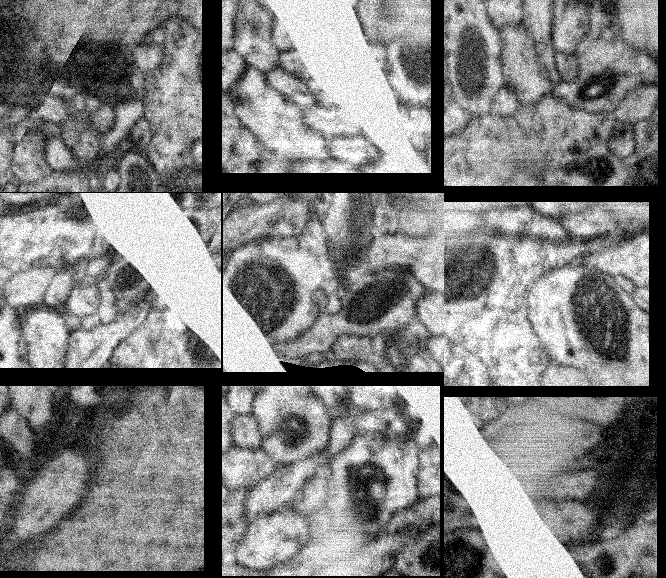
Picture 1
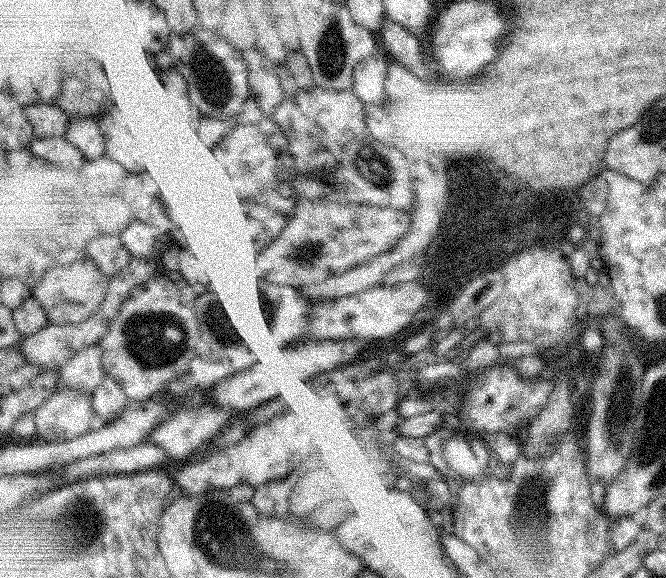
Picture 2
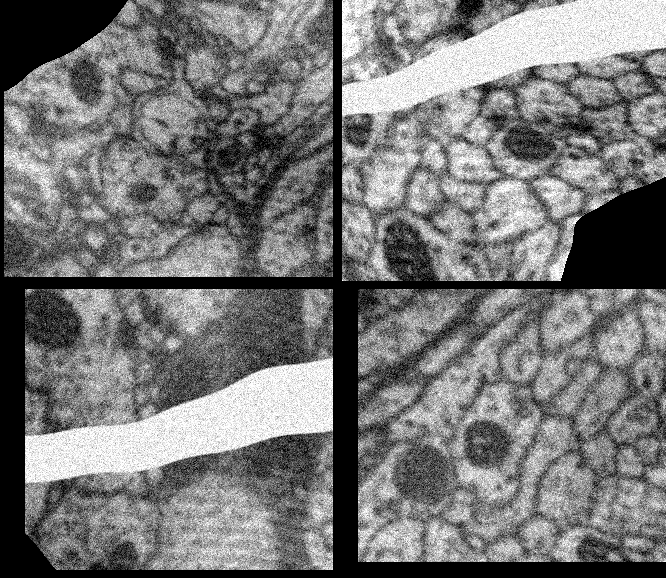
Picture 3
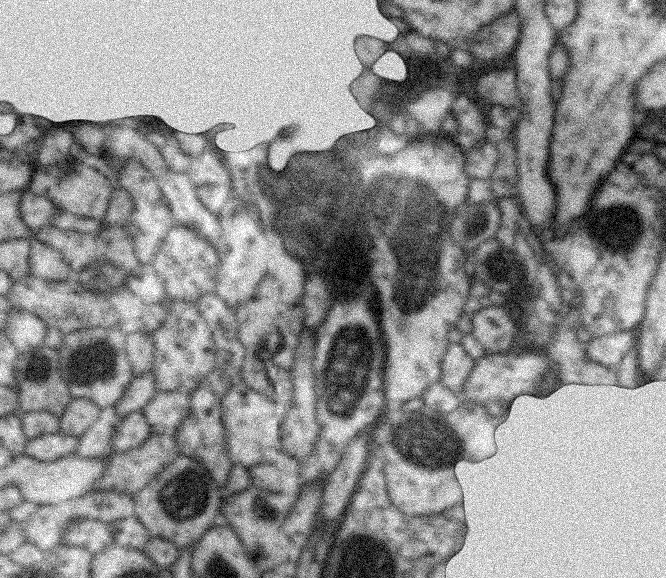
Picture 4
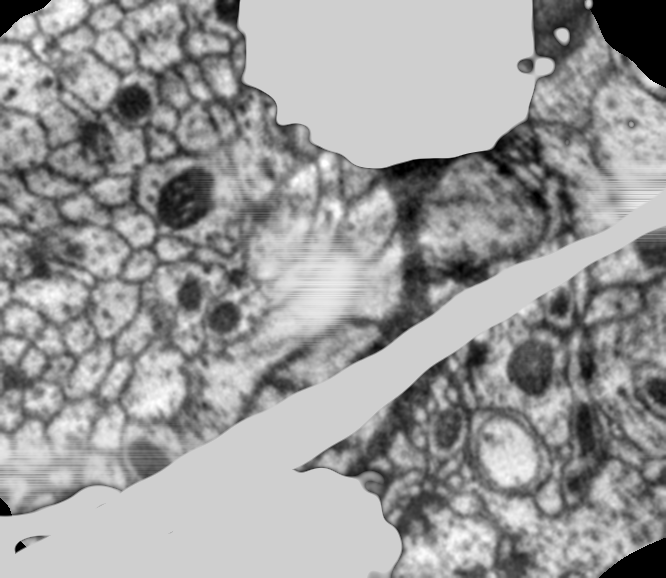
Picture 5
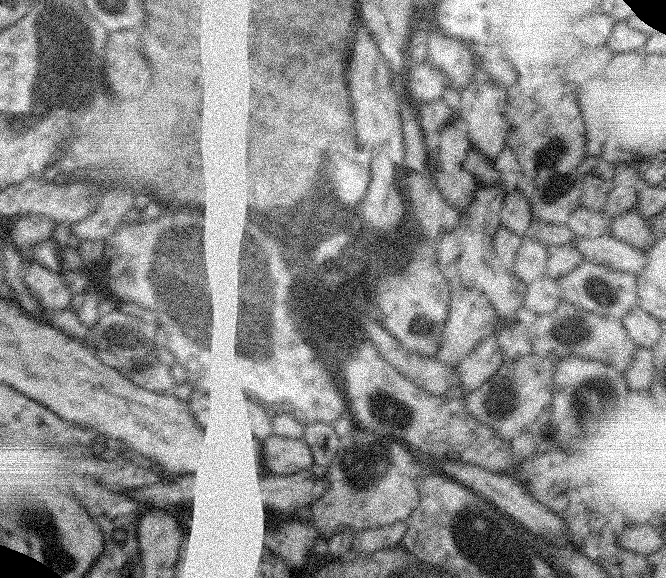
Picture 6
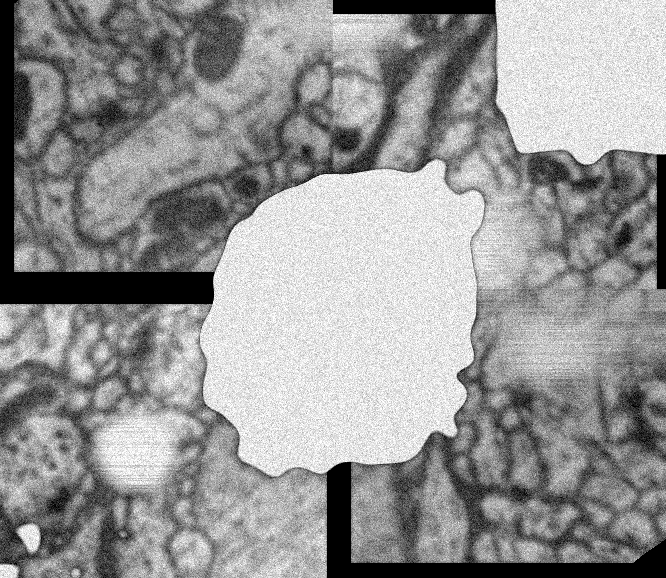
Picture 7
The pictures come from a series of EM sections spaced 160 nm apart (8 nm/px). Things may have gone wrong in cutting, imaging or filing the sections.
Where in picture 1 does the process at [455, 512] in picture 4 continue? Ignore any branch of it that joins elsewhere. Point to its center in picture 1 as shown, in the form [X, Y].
[559, 379]

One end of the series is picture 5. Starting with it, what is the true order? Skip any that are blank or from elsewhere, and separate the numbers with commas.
5, 3, 2, 1, 4, 6, 7

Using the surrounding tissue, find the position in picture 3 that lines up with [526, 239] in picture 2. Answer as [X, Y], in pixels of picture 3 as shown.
[222, 318]

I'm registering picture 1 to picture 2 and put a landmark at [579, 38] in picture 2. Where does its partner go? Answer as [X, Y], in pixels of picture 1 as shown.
[183, 459]

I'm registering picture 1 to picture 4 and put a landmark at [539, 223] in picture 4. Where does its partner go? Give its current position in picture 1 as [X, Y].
[254, 226]

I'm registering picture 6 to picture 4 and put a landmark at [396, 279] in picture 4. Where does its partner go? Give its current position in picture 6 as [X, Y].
[281, 340]

